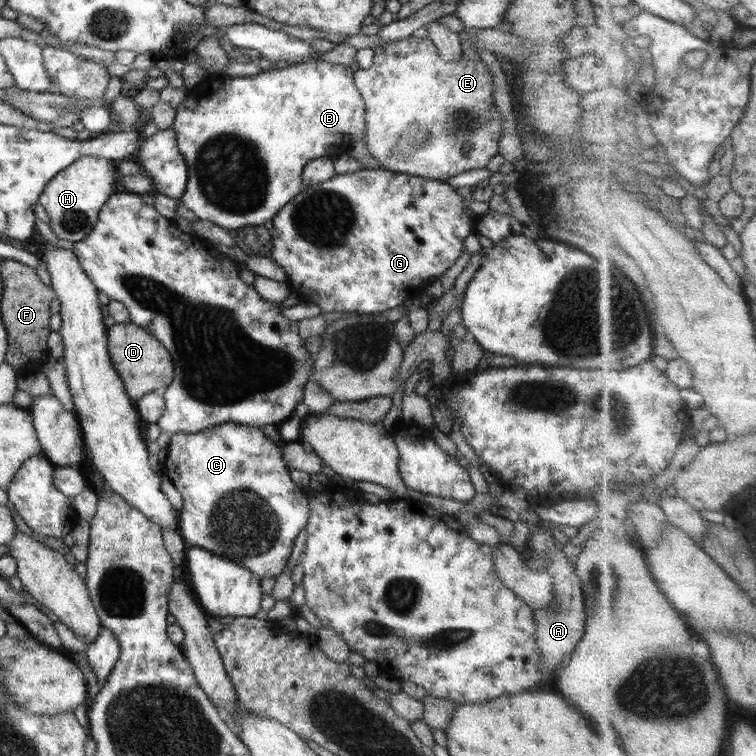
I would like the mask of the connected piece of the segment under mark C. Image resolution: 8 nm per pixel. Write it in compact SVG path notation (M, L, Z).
M224 423L202 429L200 432L185 433L177 432L171 436L167 446L167 455L163 462L163 475L167 476L175 484L183 498L183 506L179 512L178 532L182 535L186 547L200 547L209 550L211 553L218 553L220 556L228 557L230 560L243 564L250 569L261 580L263 578L276 578L288 563L291 563L290 556L293 552L293 544L296 537L304 532L303 528L307 525L309 513L309 498L305 488L297 485L290 477L290 469L282 458L281 448L269 437L265 437L260 427L243 425L238 423Z

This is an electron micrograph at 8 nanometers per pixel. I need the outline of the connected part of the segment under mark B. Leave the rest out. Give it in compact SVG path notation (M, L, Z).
M310 59L304 63L290 64L284 69L269 69L264 66L264 70L251 76L231 77L228 74L216 74L210 80L199 84L189 91L183 101L175 107L175 117L173 125L176 135L176 142L180 154L186 161L189 173L186 183L186 192L180 201L194 216L200 220L208 220L212 224L224 230L242 230L248 226L262 226L267 221L273 220L274 216L280 212L294 196L302 192L305 187L302 182L302 171L307 162L320 157L333 157L351 150L353 144L359 140L364 141L367 133L365 106L360 91L356 88L353 71L351 67L343 64L334 64L321 59Z

